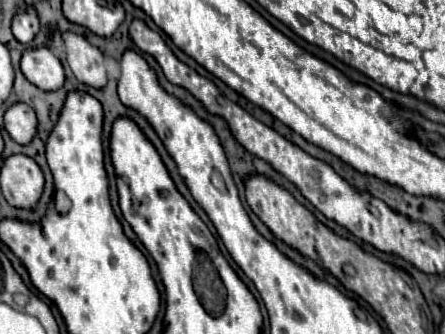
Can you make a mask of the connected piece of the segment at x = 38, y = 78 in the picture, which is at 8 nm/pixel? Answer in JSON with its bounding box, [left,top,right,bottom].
[20,46,64,90]

